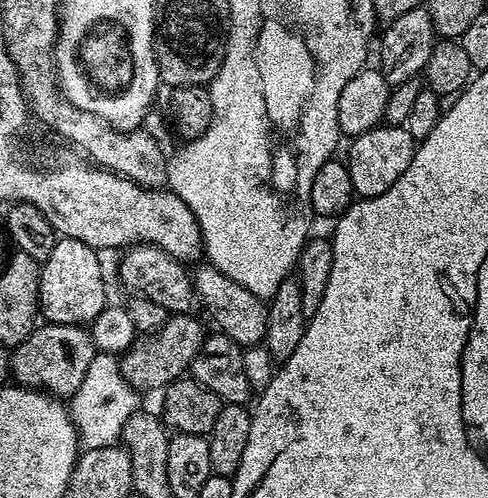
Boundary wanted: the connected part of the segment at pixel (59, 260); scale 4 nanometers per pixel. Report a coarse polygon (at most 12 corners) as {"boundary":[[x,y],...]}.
{"boundary":[[61,237],[40,262],[39,313],[93,323],[107,306],[98,250]]}

